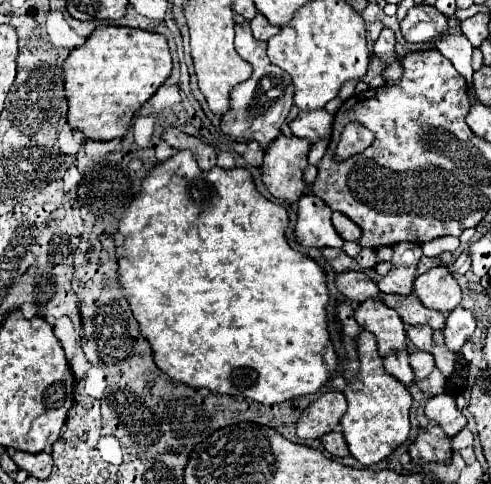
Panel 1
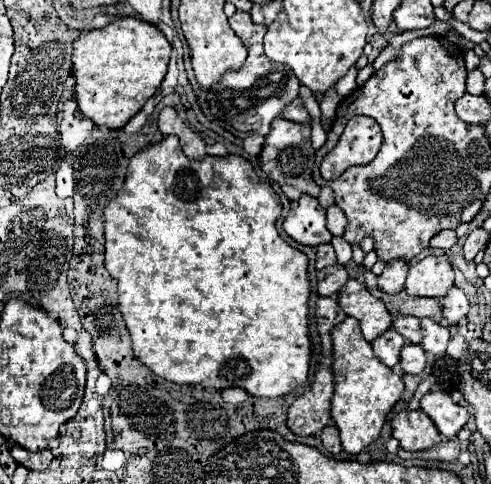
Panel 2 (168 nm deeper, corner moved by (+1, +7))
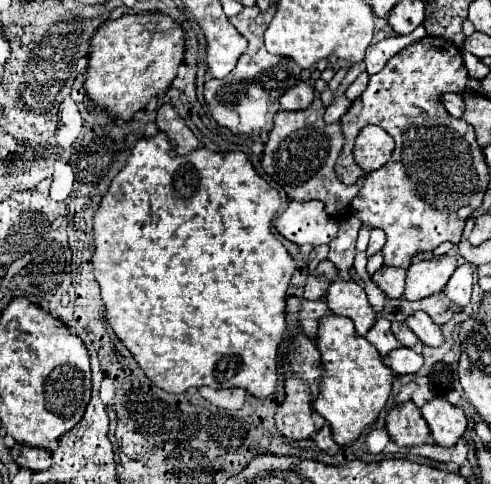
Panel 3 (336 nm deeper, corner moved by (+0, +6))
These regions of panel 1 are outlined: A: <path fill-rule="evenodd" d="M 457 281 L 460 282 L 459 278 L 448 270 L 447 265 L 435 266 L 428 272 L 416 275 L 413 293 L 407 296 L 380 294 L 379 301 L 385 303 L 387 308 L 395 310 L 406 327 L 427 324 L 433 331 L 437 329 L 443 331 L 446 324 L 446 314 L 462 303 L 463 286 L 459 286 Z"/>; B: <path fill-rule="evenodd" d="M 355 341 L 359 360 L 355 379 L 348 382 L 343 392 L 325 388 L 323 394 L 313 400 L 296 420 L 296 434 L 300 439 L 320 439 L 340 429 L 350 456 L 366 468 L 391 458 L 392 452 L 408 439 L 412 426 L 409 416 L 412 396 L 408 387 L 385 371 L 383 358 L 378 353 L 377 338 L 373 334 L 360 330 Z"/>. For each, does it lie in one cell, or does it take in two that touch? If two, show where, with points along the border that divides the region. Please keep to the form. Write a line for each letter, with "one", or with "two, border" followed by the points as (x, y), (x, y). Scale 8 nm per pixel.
A: two, border (413, 292), (427, 307), (437, 309), (445, 314)
B: two, border (343, 392), (346, 410), (339, 420), (339, 428)

